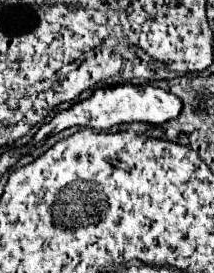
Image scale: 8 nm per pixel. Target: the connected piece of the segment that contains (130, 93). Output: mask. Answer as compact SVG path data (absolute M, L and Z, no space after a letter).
M117 85L117 87L99 87L93 91L93 95L85 101L75 103L73 107L59 111L49 123L45 123L37 135L31 139L29 147L43 145L43 141L67 127L79 125L79 127L89 127L93 131L105 131L113 125L121 123L151 123L151 125L163 125L179 115L179 97L173 93L167 93L159 87L153 85Z

